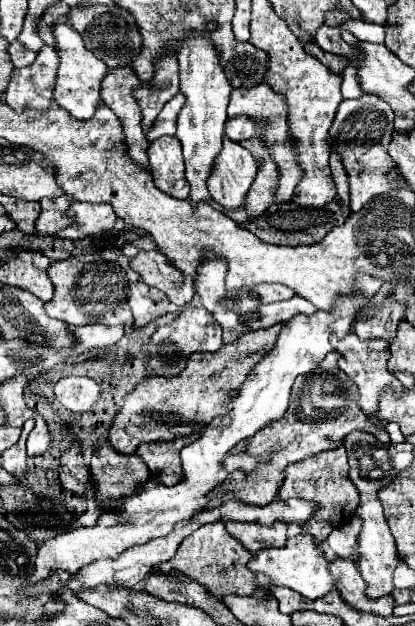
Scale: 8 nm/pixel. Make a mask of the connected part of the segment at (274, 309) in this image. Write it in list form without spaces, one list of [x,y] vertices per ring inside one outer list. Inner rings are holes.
[[[295,295],[293,299],[287,301],[277,301],[277,303],[269,303],[269,305],[261,305],[255,311],[255,319],[247,321],[247,329],[259,329],[259,327],[271,327],[277,323],[285,323],[291,317],[295,317],[297,313],[313,313],[317,311],[315,305],[307,303],[303,297]]]

